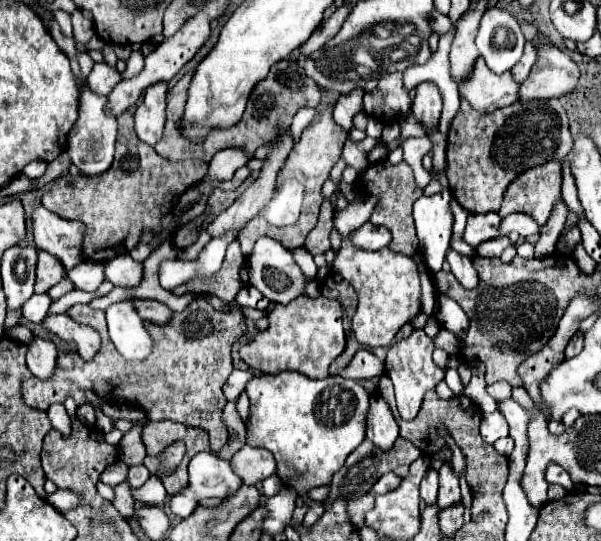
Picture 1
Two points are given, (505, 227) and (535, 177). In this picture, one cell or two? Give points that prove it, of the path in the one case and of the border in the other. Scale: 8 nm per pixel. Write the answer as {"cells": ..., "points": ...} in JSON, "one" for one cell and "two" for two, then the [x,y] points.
{"cells":"two","points":[[503,217],[506,217],[507,215],[513,213],[530,214],[530,216],[534,218],[534,220],[538,222],[538,224],[541,227]]}

